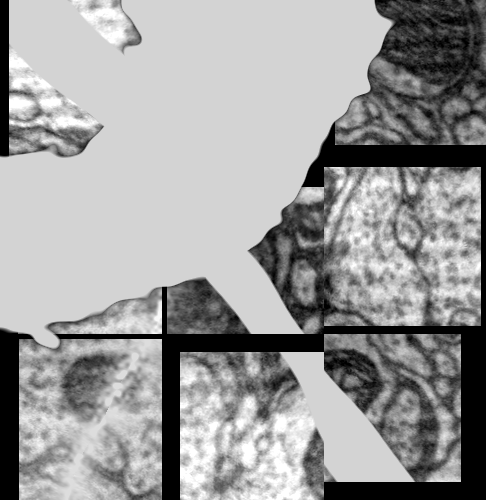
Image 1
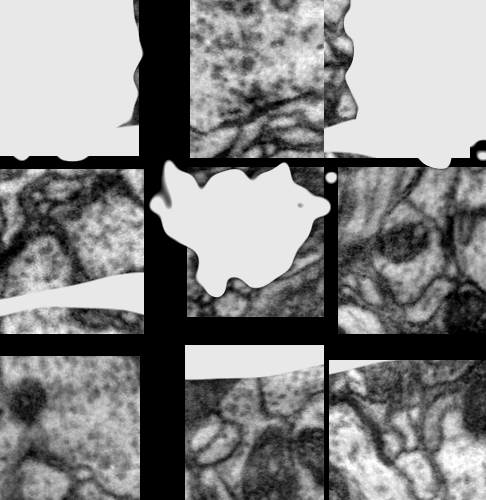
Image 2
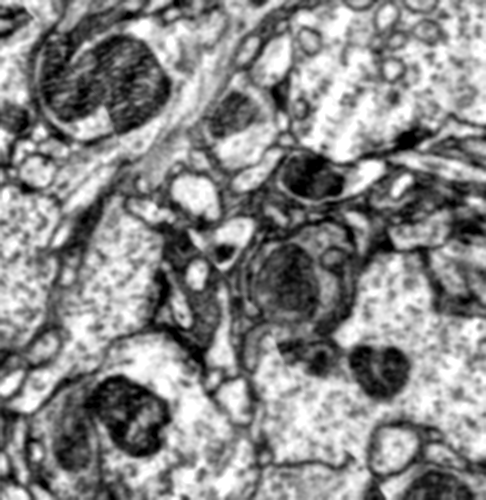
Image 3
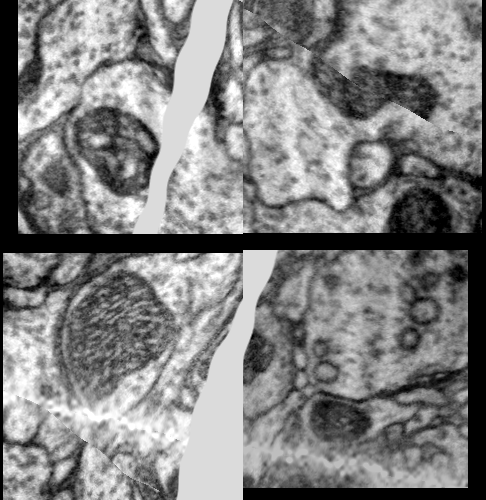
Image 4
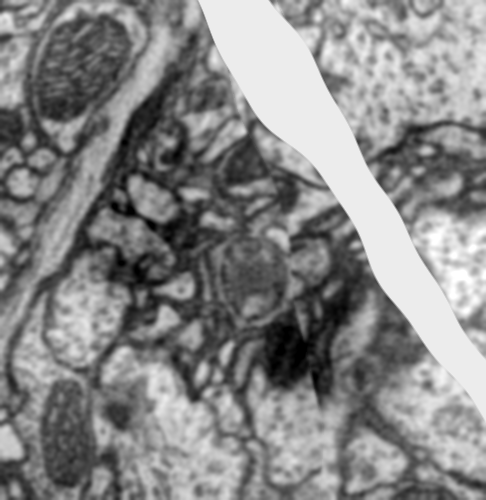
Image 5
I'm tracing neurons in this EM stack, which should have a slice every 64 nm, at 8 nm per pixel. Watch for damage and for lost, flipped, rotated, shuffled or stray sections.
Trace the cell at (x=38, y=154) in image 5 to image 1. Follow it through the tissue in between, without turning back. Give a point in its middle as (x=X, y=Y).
(x=456, y=107)

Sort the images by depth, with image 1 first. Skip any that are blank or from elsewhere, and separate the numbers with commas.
1, 4, 3, 2, 5

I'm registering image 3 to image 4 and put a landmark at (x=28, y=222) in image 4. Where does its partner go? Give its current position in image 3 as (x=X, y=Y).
(x=44, y=489)

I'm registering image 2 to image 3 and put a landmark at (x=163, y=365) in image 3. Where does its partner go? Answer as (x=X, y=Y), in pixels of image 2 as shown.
(x=342, y=429)

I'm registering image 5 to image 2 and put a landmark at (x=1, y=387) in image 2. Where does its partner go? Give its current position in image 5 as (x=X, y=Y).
(x=327, y=380)

